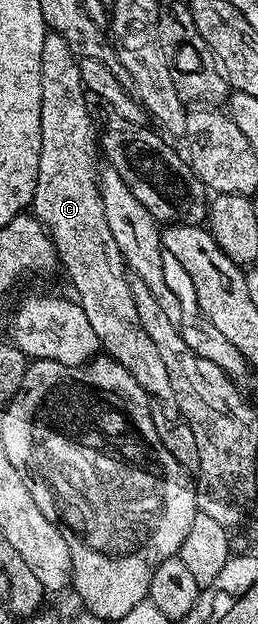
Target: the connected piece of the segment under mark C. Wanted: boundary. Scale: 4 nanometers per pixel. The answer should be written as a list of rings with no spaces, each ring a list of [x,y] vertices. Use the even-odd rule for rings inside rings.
[[[45,33],[42,44],[42,152],[38,156],[38,180],[30,210],[52,238],[59,265],[68,269],[68,278],[76,289],[75,297],[97,333],[103,353],[125,366],[149,399],[168,400],[172,398],[172,385],[166,364],[162,364],[154,340],[150,340],[140,327],[125,261],[103,215],[97,182],[98,165],[92,155],[98,150],[98,126],[88,115],[87,101],[80,64],[76,54],[70,52],[70,44],[66,44],[62,36]]]

